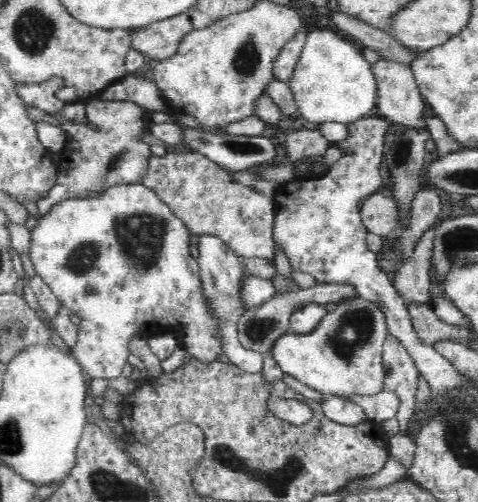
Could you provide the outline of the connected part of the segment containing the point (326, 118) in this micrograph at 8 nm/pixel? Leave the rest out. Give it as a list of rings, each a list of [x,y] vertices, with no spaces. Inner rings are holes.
[[[333,30],[306,32],[307,39],[300,59],[288,81],[296,101],[296,111],[310,123],[340,122],[349,124],[373,114],[377,93],[372,64],[364,58],[362,48],[343,39]]]

